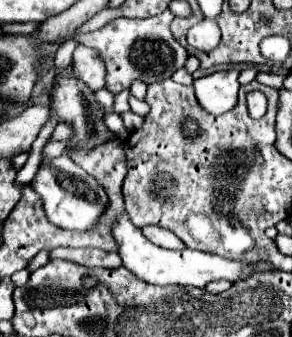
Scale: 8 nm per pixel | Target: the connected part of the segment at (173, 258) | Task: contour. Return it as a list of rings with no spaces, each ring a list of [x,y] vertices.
[[[122,215],[118,219],[118,223],[112,229],[116,243],[120,247],[120,257],[124,267],[128,267],[128,271],[132,271],[136,277],[144,279],[146,283],[154,283],[154,285],[182,285],[182,287],[204,287],[208,281],[216,281],[216,279],[228,279],[232,283],[250,277],[256,271],[268,271],[274,269],[268,263],[260,263],[260,265],[244,265],[238,261],[230,261],[224,257],[218,257],[214,253],[204,253],[204,251],[192,251],[192,249],[182,249],[182,251],[170,251],[170,249],[162,249],[152,245],[138,227],[132,225],[132,221],[128,219],[128,215]]]

